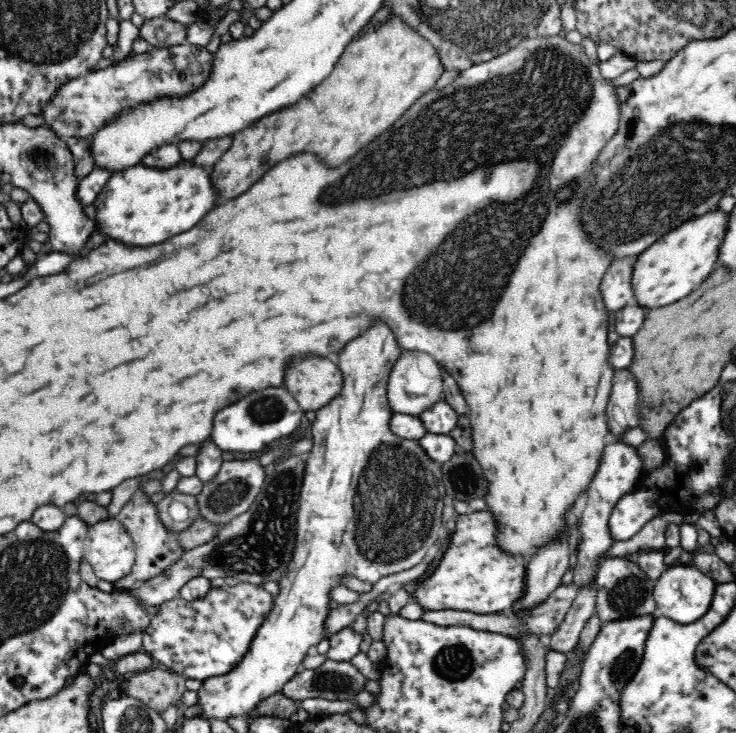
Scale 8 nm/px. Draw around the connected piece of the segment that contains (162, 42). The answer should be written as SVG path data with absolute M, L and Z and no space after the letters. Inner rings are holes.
M163 16L145 19L139 28L139 36L157 48L188 43L186 32L188 25Z

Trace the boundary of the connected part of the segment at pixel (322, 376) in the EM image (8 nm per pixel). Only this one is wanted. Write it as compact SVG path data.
M308 356L288 368L285 388L303 411L316 412L340 394L342 371L332 357Z

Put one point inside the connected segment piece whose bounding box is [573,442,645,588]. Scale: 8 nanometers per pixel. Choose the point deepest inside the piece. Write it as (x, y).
(621, 467)

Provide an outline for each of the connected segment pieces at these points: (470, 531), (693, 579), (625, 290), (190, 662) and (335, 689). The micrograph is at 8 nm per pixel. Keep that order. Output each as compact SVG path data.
M487 509L456 514L455 524L447 551L432 574L426 574L413 585L412 599L426 611L468 610L482 614L511 610L524 594L529 559L506 553L498 547L498 523L494 513Z
M675 563L669 566L655 581L653 597L657 604L657 613L667 616L680 624L690 624L700 620L708 612L714 598L716 583L691 564Z
M636 257L615 258L606 270L600 292L606 309L614 313L634 303L634 287L632 287L632 270Z
M246 582L235 585L224 583L221 587L212 587L206 596L192 602L178 596L163 602L151 612L150 624L143 631L142 646L147 655L158 661L161 667L172 670L186 679L204 682L214 676L226 675L242 662L242 658L250 650L258 627L263 623L265 616L269 615L272 605L273 596L269 592L261 585Z
M326 658L322 666L314 670L300 670L284 684L281 692L295 702L302 702L306 698L350 701L356 698L356 692L364 690L366 682L366 676L352 663Z

